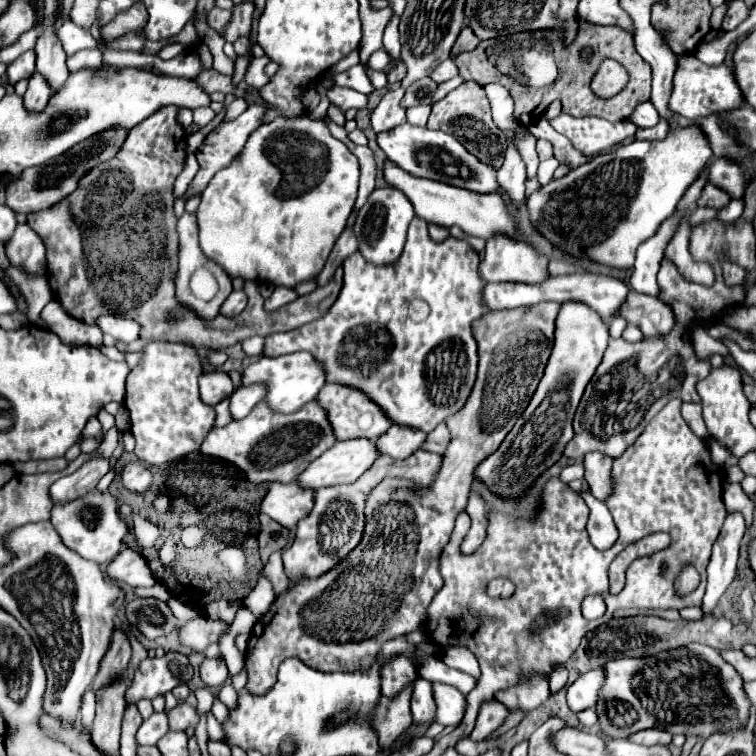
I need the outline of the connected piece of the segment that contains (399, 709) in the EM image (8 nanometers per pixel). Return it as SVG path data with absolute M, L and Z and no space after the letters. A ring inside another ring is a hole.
M408 684L394 700L388 696L380 696L374 714L372 714L372 728L376 730L380 738L380 746L384 750L390 750L392 744L412 726L412 714L410 714L410 696L412 696L412 684Z

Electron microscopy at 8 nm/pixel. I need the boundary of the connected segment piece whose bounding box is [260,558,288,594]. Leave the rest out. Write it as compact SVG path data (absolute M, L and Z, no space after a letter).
M282 558L280 560L268 560L268 564L260 570L260 576L266 576L274 584L276 594L282 594L288 588L288 578L282 570Z

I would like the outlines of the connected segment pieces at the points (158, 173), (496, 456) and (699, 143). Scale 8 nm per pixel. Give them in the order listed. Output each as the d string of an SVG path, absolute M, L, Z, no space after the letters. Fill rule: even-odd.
M164 106L146 120L142 120L138 126L134 126L128 132L128 138L122 146L122 150L116 154L116 158L98 164L92 168L84 178L82 186L64 198L62 202L54 204L48 210L32 212L28 214L28 226L44 240L46 244L46 258L48 258L48 282L56 296L56 300L62 302L64 310L78 320L84 320L86 324L94 324L94 320L102 314L120 312L126 318L134 318L142 326L142 338L146 340L168 340L168 342L184 342L202 346L208 350L224 350L228 346L234 346L236 342L242 342L250 336L270 336L276 332L288 332L294 328L300 328L316 318L322 318L326 310L334 304L338 298L340 276L338 270L334 278L328 282L326 288L314 290L314 300L308 304L304 296L296 298L294 302L278 308L272 314L266 314L262 304L260 290L254 282L248 282L248 304L246 310L240 316L224 318L216 316L214 320L206 322L194 316L188 308L182 308L174 300L174 274L176 274L176 258L178 258L178 234L176 234L176 218L174 218L174 196L172 186L176 176L184 168L186 160L186 130L178 124L178 110L180 106Z
M562 302L556 318L556 340L544 376L524 414L514 424L502 446L476 470L476 478L500 496L520 496L534 478L560 460L564 446L572 440L572 418L582 392L594 376L608 342L608 326L590 306L582 302Z
M690 124L690 128L678 128L678 132L668 132L668 136L664 140L654 140L654 142L632 142L628 146L620 146L614 152L608 154L598 154L596 158L588 160L586 164L570 170L564 178L552 180L550 184L542 186L540 190L536 190L530 198L528 198L528 210L530 210L530 218L534 222L534 226L542 232L544 238L548 238L550 242L562 246L566 252L578 256L578 258L590 258L596 260L600 264L606 266L614 266L614 268L632 268L634 266L634 258L636 258L636 248L646 242L648 238L652 238L656 234L656 230L660 228L660 224L676 210L678 202L682 200L682 196L686 194L686 188L690 188L690 184L694 184L694 180L698 180L698 176L702 176L702 172L708 168L710 158L714 156L714 152L710 152L710 144L706 144L706 140L702 140L702 132L698 132L698 124Z

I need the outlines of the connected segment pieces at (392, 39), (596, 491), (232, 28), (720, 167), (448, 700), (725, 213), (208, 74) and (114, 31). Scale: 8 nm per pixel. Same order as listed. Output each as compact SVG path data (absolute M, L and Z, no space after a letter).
M398 16L390 20L384 32L384 50L392 56L392 64L400 58L400 32L398 32Z
M590 452L584 456L584 468L586 468L586 482L592 490L592 494L598 500L606 500L610 496L610 468L612 458L600 452Z
M238 4L234 8L234 18L228 24L228 28L226 28L226 42L234 44L242 36L250 38L250 32L252 32L252 12L254 12L252 4Z
M714 158L710 164L708 180L716 188L724 190L730 198L742 198L744 196L746 180L742 180L742 168L738 168L738 164L730 164L730 160Z
M434 684L434 698L436 698L436 716L442 726L456 726L466 710L466 696L458 692L454 686Z
M730 200L728 206L724 206L724 208L718 210L716 220L722 220L722 222L730 224L730 222L734 222L734 220L738 220L742 216L742 208L744 208L742 200Z
M204 70L204 72L200 72L200 74L194 78L194 82L200 84L206 94L212 94L212 92L236 94L236 88L230 84L232 78L220 74L220 72L216 72L216 70Z
M134 2L130 8L122 10L100 34L104 40L122 36L128 30L138 30L146 24L146 6L142 2Z

